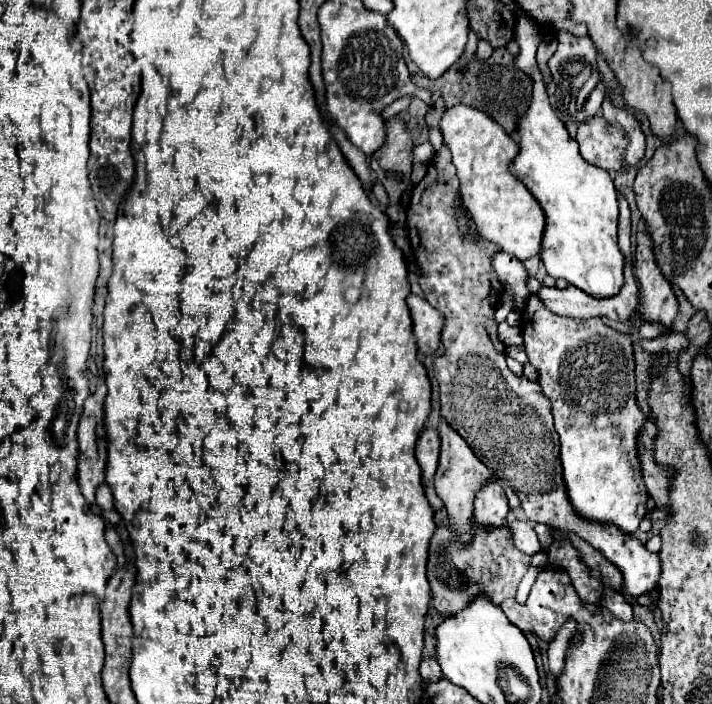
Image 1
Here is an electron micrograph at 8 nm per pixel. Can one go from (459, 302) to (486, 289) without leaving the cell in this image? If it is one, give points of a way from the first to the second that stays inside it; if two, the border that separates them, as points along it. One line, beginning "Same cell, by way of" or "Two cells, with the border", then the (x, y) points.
Same cell, by way of (473, 292)

